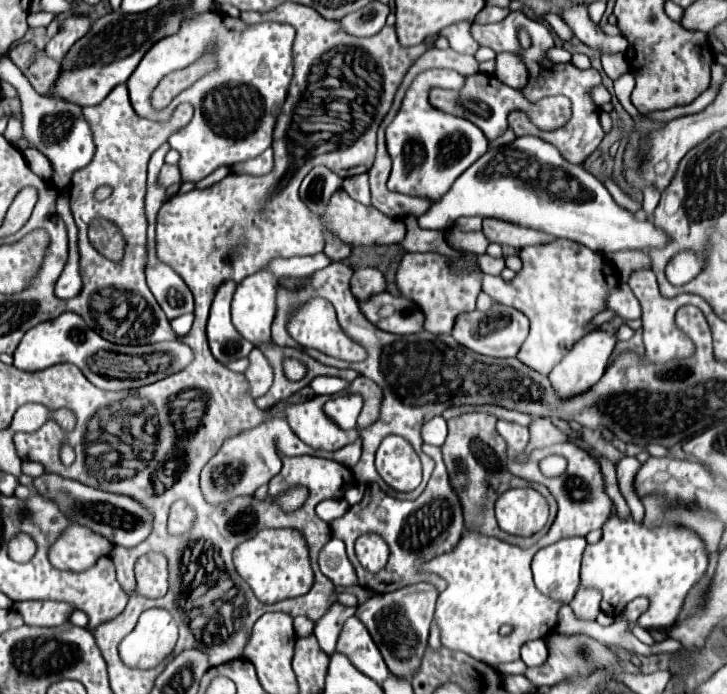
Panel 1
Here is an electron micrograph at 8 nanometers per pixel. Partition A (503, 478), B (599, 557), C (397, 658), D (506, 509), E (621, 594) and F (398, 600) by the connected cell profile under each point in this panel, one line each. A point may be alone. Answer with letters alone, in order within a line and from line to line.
A
B E
C F
D

